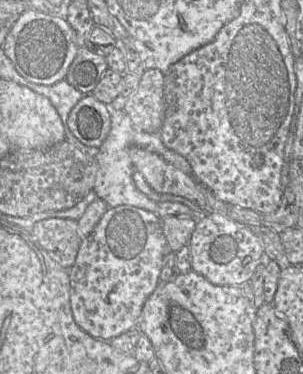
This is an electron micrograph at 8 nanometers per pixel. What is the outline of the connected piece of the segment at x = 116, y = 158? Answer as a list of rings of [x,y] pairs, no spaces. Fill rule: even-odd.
[[[119,95],[115,101],[109,104],[111,129],[96,153],[98,170],[93,191],[97,198],[108,204],[109,208],[128,205],[156,213],[158,206],[155,205],[153,200],[139,191],[134,183],[134,168],[130,158],[130,150],[133,146],[164,146],[164,144],[161,141],[160,132],[146,133],[136,129],[123,110],[126,99]]]

